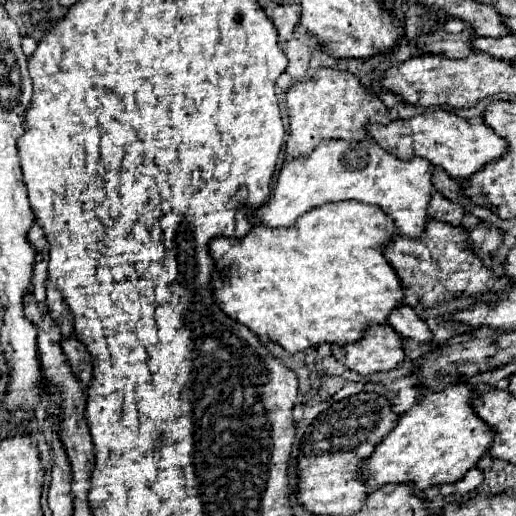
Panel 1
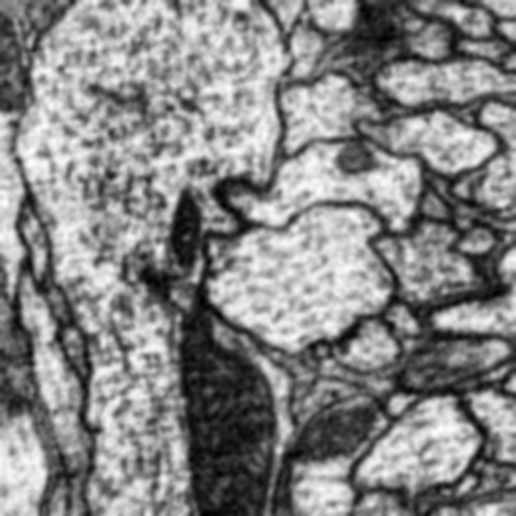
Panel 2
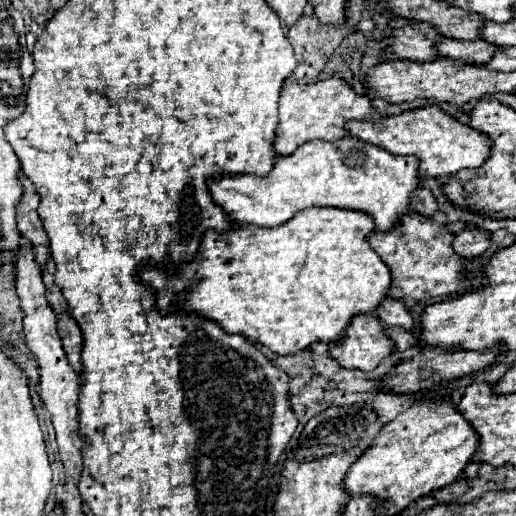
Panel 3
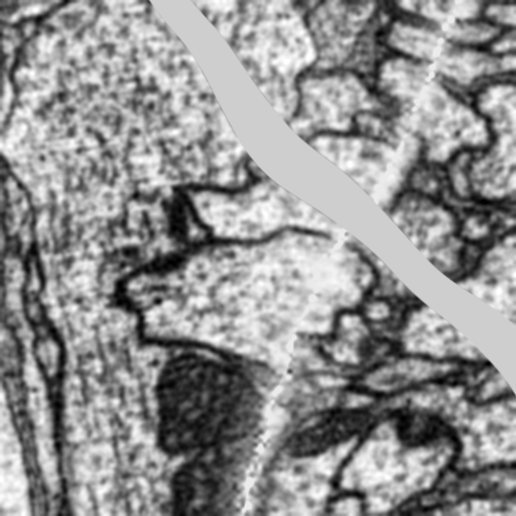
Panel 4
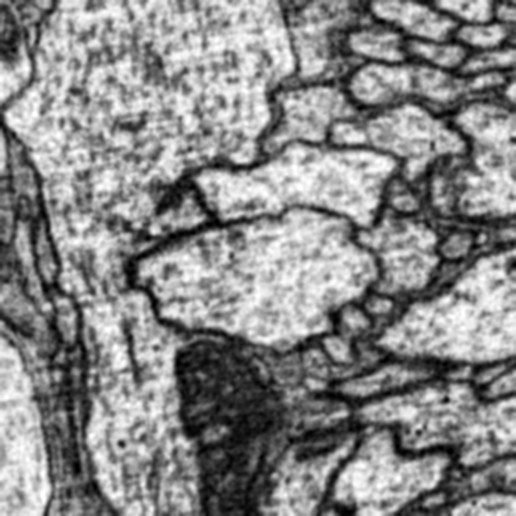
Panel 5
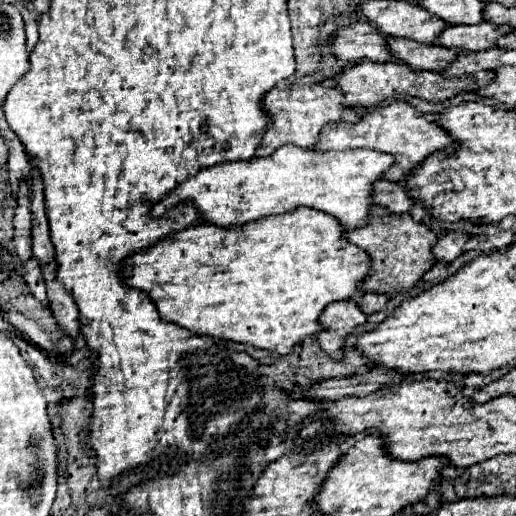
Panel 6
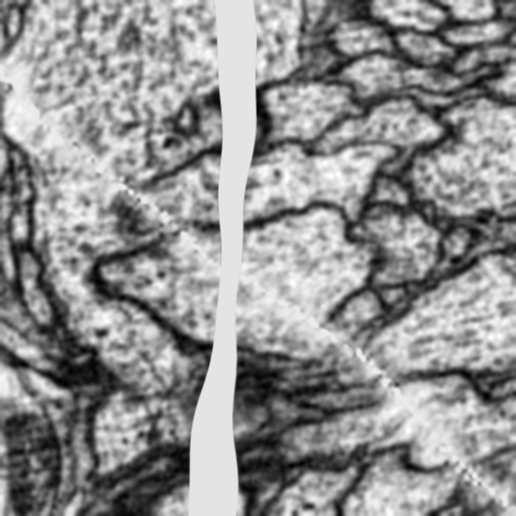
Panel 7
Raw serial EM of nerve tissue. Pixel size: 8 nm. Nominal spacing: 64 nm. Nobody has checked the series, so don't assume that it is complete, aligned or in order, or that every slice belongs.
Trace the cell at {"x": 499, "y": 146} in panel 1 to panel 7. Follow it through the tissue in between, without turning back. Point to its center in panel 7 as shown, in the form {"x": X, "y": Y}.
{"x": 399, "y": 122}

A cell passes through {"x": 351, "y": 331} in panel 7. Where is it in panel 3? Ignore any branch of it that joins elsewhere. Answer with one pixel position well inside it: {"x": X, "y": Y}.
{"x": 364, "y": 346}

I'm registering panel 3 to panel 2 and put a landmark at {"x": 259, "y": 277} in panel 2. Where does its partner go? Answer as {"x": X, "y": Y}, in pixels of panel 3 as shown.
{"x": 259, "y": 277}

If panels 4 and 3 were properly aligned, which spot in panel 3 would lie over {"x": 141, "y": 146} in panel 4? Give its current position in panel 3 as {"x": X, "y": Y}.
{"x": 153, "y": 129}

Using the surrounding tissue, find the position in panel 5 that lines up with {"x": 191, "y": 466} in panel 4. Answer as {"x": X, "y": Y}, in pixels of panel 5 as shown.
{"x": 212, "y": 442}

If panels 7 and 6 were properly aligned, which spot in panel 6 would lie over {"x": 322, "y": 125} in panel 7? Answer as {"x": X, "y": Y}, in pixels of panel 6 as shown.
{"x": 311, "y": 131}

